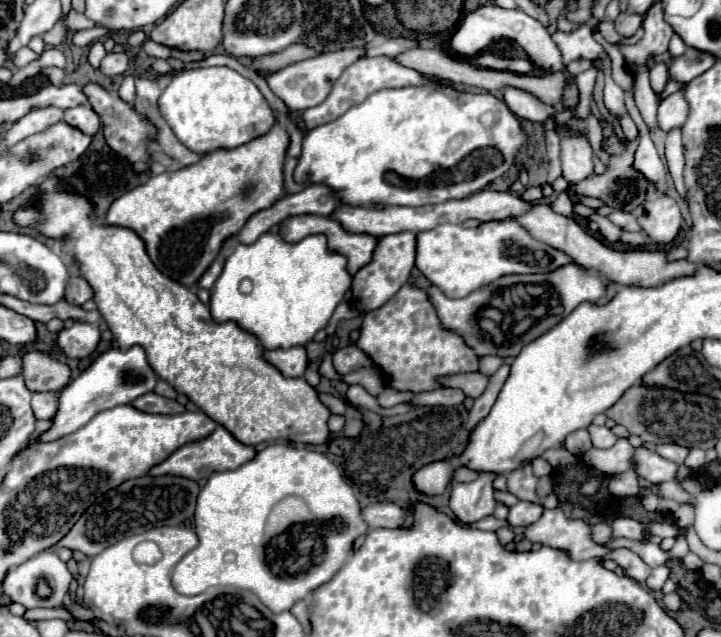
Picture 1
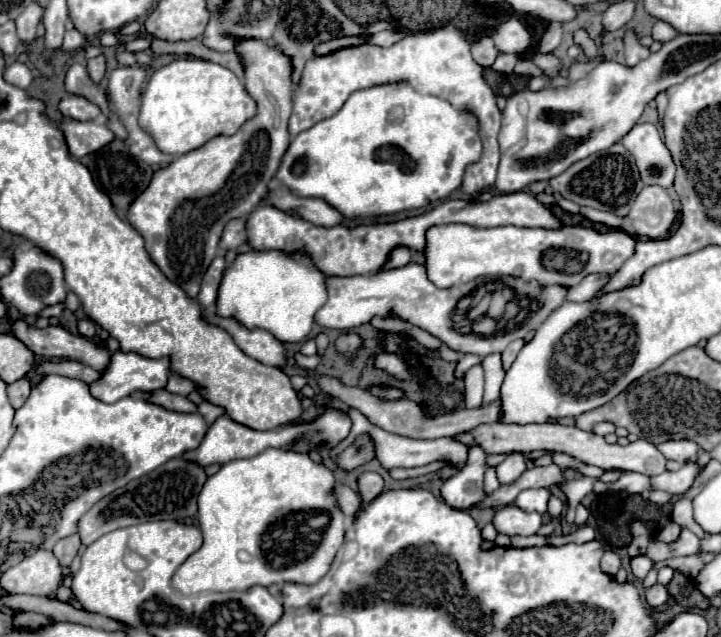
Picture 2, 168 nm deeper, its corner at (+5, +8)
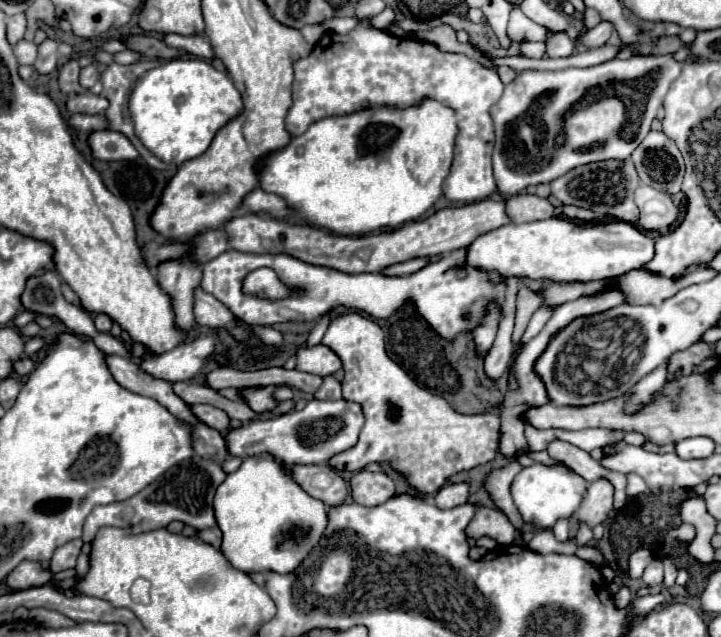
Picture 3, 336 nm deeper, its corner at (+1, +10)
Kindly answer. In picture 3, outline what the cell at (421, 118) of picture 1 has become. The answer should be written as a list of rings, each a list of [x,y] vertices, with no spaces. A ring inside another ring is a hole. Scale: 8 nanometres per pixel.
[[[423,99],[419,105],[411,105],[411,107],[383,105],[383,107],[367,107],[367,109],[349,113],[349,115],[325,117],[325,119],[313,123],[303,135],[293,137],[287,147],[283,147],[281,151],[269,155],[265,159],[265,167],[263,167],[263,161],[259,163],[259,169],[261,169],[261,189],[267,191],[267,193],[281,195],[287,201],[287,205],[291,205],[291,209],[295,209],[311,225],[325,227],[325,229],[329,229],[331,233],[337,233],[337,235],[367,235],[367,233],[377,231],[377,229],[397,229],[397,227],[401,227],[401,225],[405,225],[409,221],[417,221],[443,195],[441,185],[443,185],[445,177],[451,171],[457,133],[459,133],[459,127],[455,125],[455,111],[451,107],[435,101],[435,99]]]

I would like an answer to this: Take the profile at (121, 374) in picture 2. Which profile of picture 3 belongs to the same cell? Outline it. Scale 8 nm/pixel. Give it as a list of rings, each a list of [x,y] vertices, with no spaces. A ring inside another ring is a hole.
[[[199,335],[195,341],[183,343],[169,353],[141,357],[139,369],[151,375],[153,379],[163,379],[167,383],[189,381],[203,369],[215,347],[215,335]]]

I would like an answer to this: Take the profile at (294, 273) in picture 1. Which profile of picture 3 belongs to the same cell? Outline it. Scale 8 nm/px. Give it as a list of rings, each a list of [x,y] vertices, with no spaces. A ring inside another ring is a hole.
[[[261,267],[261,269],[251,271],[243,279],[243,293],[255,295],[255,297],[261,297],[261,299],[269,299],[269,301],[279,301],[279,299],[285,299],[285,297],[303,295],[305,291],[299,289],[299,287],[285,285],[273,269]]]

